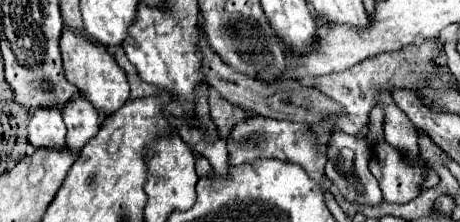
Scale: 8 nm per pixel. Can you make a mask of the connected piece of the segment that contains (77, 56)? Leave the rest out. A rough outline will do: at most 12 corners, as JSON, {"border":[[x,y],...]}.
{"border":[[64,27],[66,79],[112,115],[130,97],[108,49]]}

